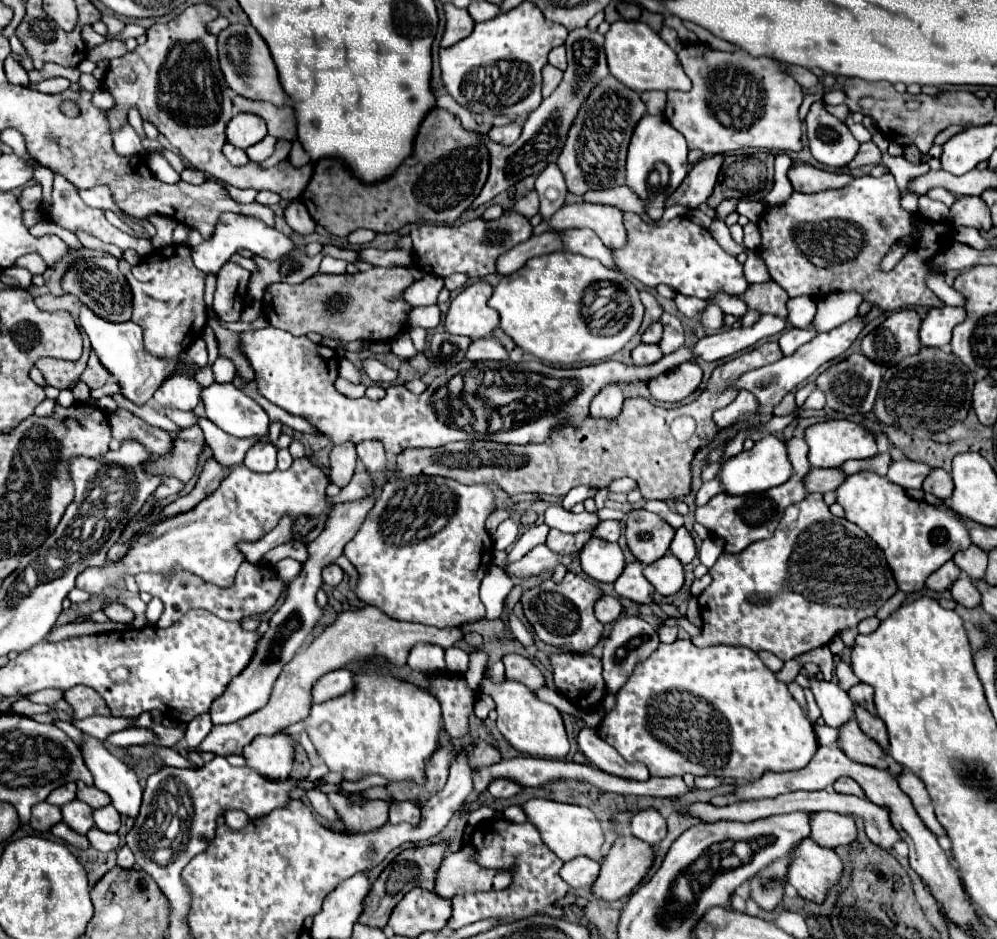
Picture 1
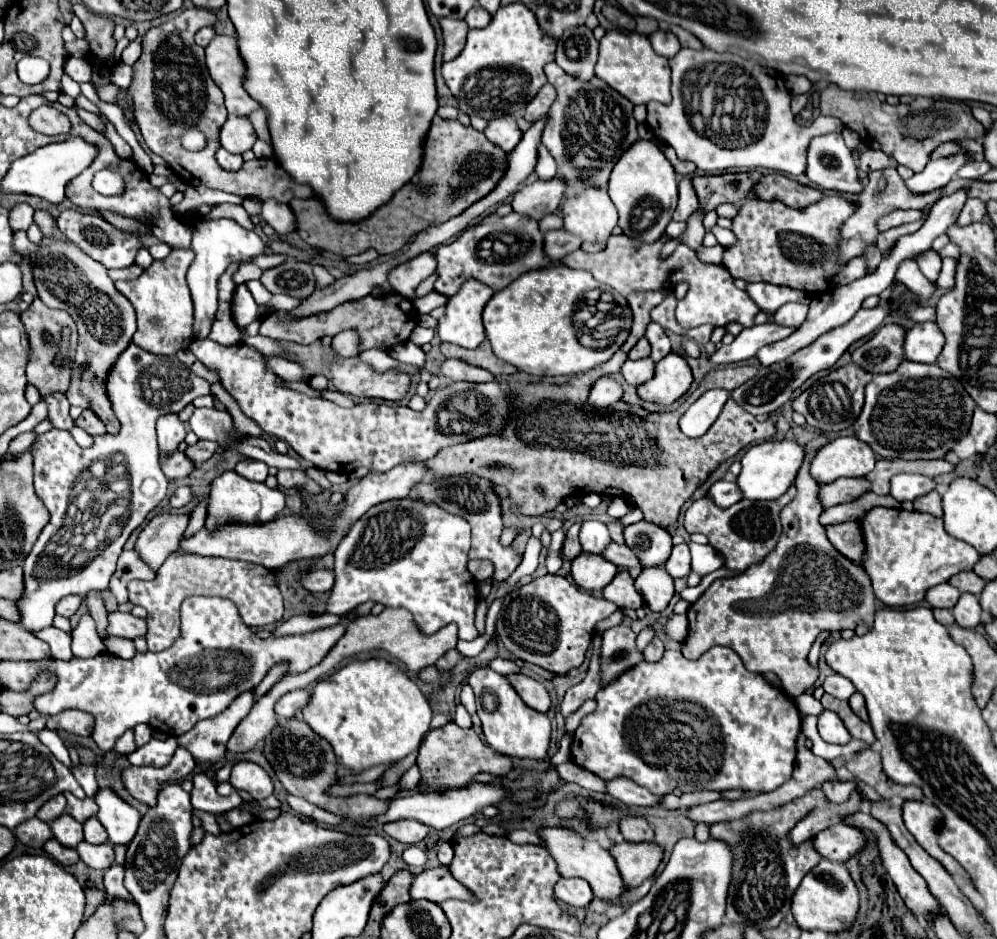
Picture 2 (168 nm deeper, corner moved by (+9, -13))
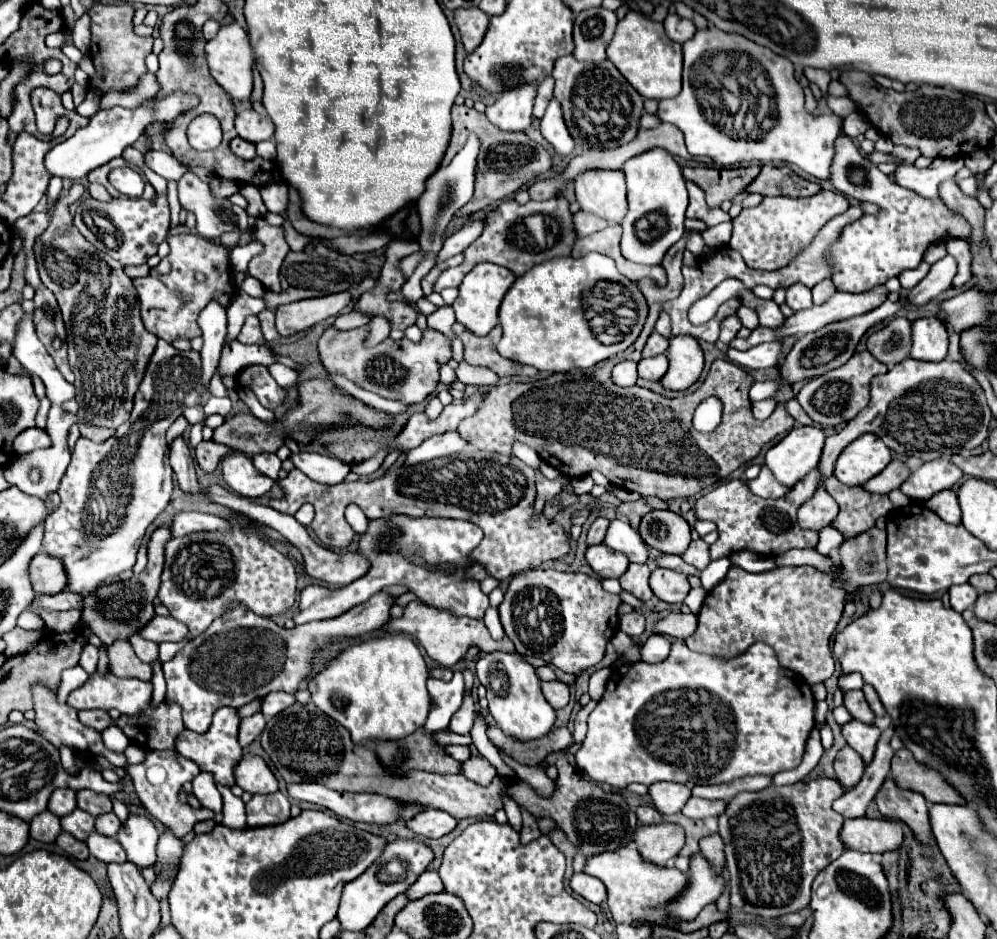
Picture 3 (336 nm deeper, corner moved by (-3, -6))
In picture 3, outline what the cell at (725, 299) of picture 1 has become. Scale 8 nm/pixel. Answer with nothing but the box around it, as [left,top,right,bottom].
[736,305,758,331]

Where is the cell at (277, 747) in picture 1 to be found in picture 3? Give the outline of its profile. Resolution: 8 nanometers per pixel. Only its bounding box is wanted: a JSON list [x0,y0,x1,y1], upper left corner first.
[234,753,278,795]

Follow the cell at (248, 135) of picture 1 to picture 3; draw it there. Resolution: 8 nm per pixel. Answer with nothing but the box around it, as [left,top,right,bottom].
[236,109,274,143]

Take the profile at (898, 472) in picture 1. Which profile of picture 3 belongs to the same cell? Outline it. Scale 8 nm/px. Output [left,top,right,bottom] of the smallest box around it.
[900,459,964,501]

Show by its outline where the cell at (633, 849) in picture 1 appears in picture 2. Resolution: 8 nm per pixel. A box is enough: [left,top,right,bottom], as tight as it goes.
[610,842,662,888]

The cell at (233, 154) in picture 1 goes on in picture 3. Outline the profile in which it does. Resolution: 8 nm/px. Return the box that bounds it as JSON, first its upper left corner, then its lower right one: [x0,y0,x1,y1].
[230,137,256,159]

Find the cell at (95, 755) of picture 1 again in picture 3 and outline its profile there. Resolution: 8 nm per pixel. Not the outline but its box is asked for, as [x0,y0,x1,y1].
[118,815,158,869]

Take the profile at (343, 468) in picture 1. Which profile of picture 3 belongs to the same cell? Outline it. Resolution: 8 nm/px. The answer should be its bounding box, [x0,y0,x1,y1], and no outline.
[346,505,368,535]

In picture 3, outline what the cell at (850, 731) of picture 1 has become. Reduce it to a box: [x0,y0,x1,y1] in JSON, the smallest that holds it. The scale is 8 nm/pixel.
[890,749,964,803]

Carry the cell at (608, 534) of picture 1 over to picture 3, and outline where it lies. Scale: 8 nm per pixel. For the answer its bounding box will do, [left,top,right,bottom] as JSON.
[656,555,700,577]

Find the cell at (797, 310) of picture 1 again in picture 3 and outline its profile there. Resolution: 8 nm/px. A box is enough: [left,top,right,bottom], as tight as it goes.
[786,283,812,311]

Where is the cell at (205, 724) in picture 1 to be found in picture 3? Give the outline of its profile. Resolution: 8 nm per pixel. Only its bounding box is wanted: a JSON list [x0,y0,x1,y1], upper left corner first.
[126,751,214,837]

